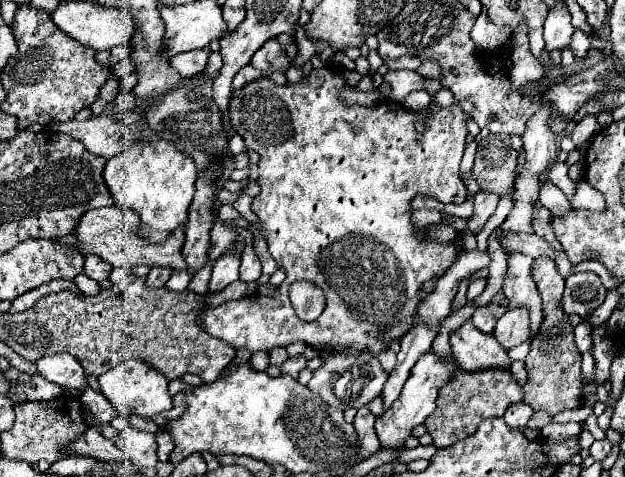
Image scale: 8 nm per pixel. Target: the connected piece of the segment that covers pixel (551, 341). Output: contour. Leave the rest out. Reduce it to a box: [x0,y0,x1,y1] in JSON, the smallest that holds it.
[523,258,581,416]

